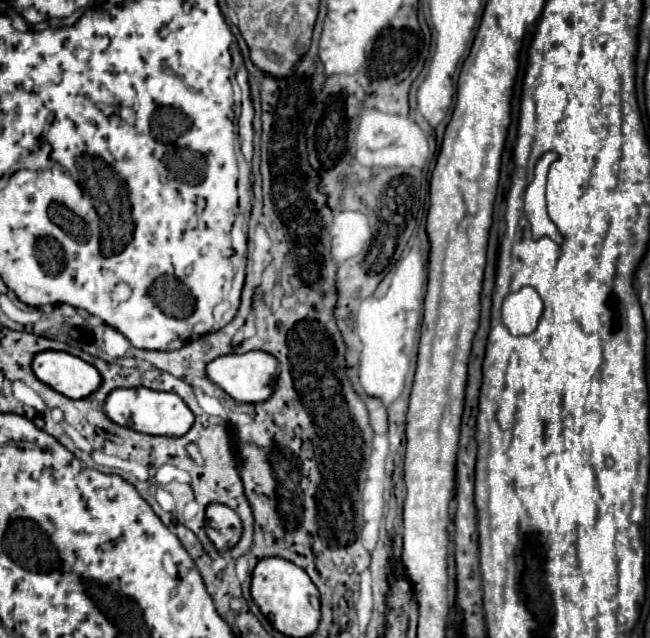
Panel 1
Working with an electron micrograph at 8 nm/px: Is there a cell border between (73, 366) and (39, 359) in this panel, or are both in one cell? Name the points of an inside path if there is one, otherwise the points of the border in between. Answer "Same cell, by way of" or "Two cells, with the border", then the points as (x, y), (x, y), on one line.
Same cell, by way of (56, 358)

